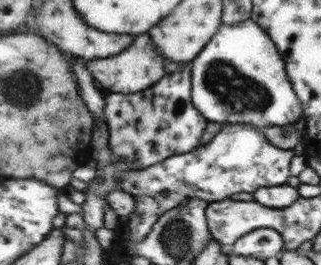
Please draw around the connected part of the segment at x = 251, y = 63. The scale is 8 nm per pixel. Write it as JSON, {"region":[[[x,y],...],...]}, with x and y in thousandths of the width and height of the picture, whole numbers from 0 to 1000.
{"region":[[[785,72],[738,94],[688,94],[660,158],[595,234],[595,260],[601,385],[654,460],[763,464],[822,487],[844,472],[913,472],[947,438],[938,374],[897,283],[891,226],[847,136]]]}

